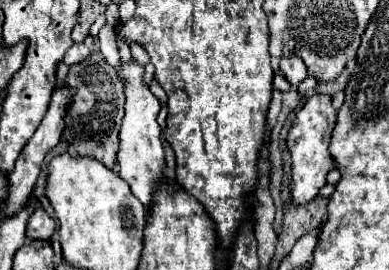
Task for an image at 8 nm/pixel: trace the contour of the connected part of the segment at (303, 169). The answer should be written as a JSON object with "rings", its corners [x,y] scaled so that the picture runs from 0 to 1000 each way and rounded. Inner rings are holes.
{"rings":[[[807,344],[802,367],[792,367],[781,381],[781,396],[761,419],[756,463],[735,507],[735,537],[746,559],[746,656],[751,656],[751,744],[756,759],[787,759],[797,752],[823,693],[838,678],[838,641],[853,626],[859,596],[848,589],[843,567],[843,530],[848,530],[848,500],[864,456],[864,411],[853,404],[853,367],[848,352],[817,352]]]}

